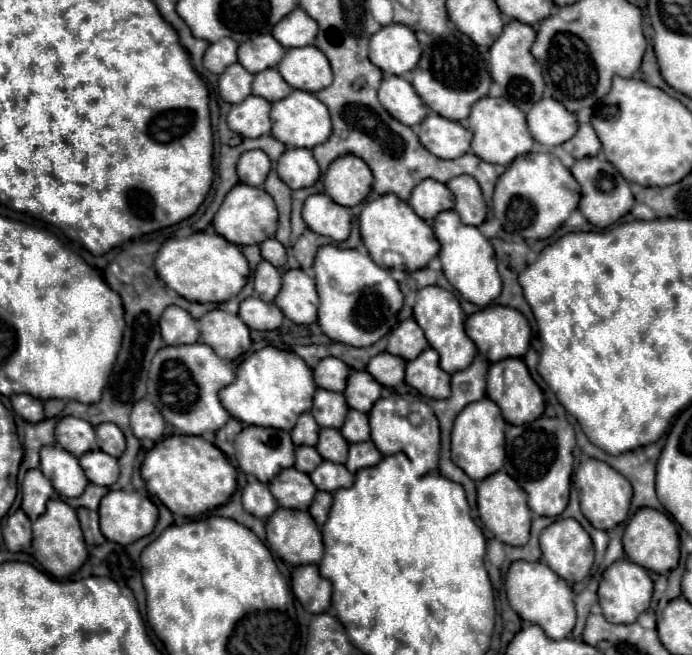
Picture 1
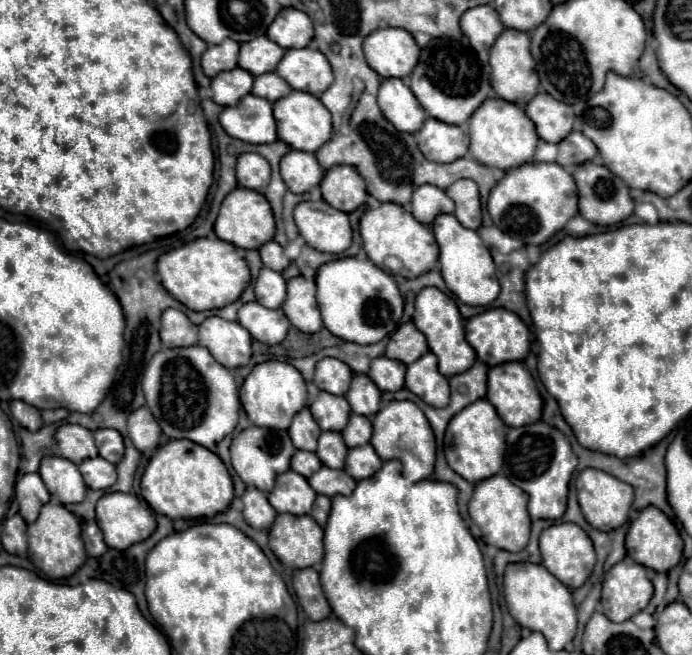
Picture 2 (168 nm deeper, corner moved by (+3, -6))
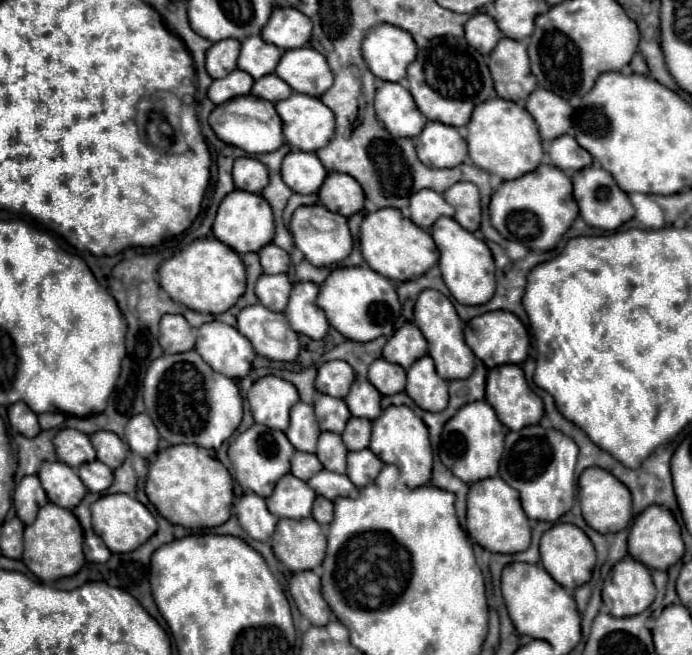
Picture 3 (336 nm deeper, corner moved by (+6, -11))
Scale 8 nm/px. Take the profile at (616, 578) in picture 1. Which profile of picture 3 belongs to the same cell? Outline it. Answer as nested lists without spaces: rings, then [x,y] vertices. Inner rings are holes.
[[[632,557],[620,559],[604,581],[602,601],[610,615],[630,617],[642,613],[656,597],[650,569]]]

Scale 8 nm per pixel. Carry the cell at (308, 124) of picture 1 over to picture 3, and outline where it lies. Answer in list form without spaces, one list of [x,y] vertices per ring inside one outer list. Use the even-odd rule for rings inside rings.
[[[292,93],[290,99],[276,103],[284,121],[286,141],[300,151],[318,151],[334,135],[334,113],[318,99],[304,93]]]

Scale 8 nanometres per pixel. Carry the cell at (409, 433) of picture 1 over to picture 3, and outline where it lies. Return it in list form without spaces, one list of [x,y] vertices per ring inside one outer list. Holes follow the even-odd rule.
[[[406,405],[402,407],[388,407],[382,411],[378,419],[372,423],[372,441],[370,449],[384,461],[392,463],[400,469],[400,479],[410,487],[420,487],[430,483],[430,473],[432,473],[432,449],[430,449],[430,439],[426,425],[422,423],[420,417],[414,415],[414,411]]]

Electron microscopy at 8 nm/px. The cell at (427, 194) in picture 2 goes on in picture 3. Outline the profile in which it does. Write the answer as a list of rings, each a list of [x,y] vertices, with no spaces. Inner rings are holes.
[[[422,189],[410,197],[410,213],[412,213],[410,219],[418,227],[428,229],[434,225],[434,221],[438,217],[442,217],[442,215],[452,217],[454,207],[450,207],[440,193],[430,191],[430,189]]]

